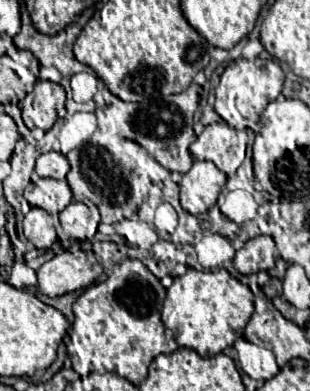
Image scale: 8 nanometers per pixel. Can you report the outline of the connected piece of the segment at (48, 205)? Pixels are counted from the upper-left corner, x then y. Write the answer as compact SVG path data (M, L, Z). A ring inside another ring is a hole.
M40 178L38 182L28 184L24 198L30 202L30 206L42 208L48 214L60 214L72 202L72 190L66 180Z

